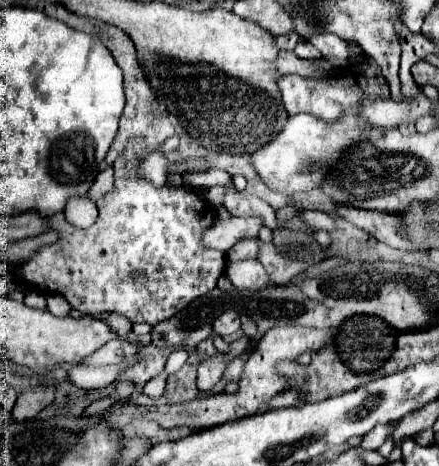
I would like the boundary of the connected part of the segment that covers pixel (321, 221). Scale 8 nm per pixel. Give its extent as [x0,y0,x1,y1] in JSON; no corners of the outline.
[297,212,335,230]

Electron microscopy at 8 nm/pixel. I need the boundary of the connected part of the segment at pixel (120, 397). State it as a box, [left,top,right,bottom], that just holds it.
[109,380,133,402]

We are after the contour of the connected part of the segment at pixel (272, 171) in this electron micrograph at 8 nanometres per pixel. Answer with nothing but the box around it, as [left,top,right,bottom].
[251,114,361,192]

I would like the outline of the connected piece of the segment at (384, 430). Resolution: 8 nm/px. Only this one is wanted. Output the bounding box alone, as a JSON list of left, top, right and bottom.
[359,424,391,450]

